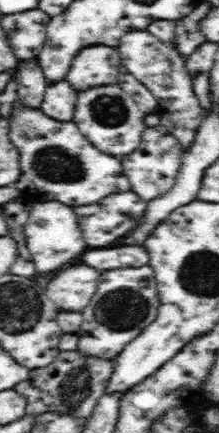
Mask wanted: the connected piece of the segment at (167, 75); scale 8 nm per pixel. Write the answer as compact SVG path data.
M148 29L147 33L129 31L121 37L117 48L121 50L122 70L134 75L153 93L155 98L159 99L159 103L163 103L165 109L158 107L153 112L161 117L160 125L165 126L169 133L179 140L183 150L189 149L193 145L193 139L201 125L203 111L198 97L194 93L193 78L186 68L185 59L178 54L173 43L158 40L149 33Z

